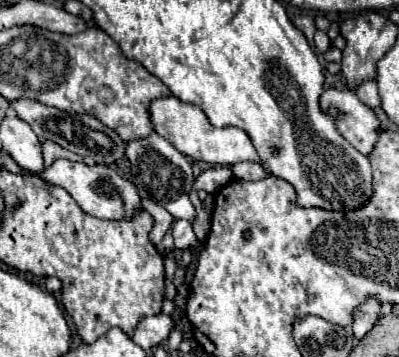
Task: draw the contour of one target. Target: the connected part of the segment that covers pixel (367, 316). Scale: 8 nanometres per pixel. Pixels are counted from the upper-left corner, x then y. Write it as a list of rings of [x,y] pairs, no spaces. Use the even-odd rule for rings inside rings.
[[[369,298],[357,312],[355,312],[355,320],[353,320],[353,334],[355,338],[361,340],[365,338],[365,334],[373,328],[373,322],[377,318],[381,310],[381,304],[373,298]]]

